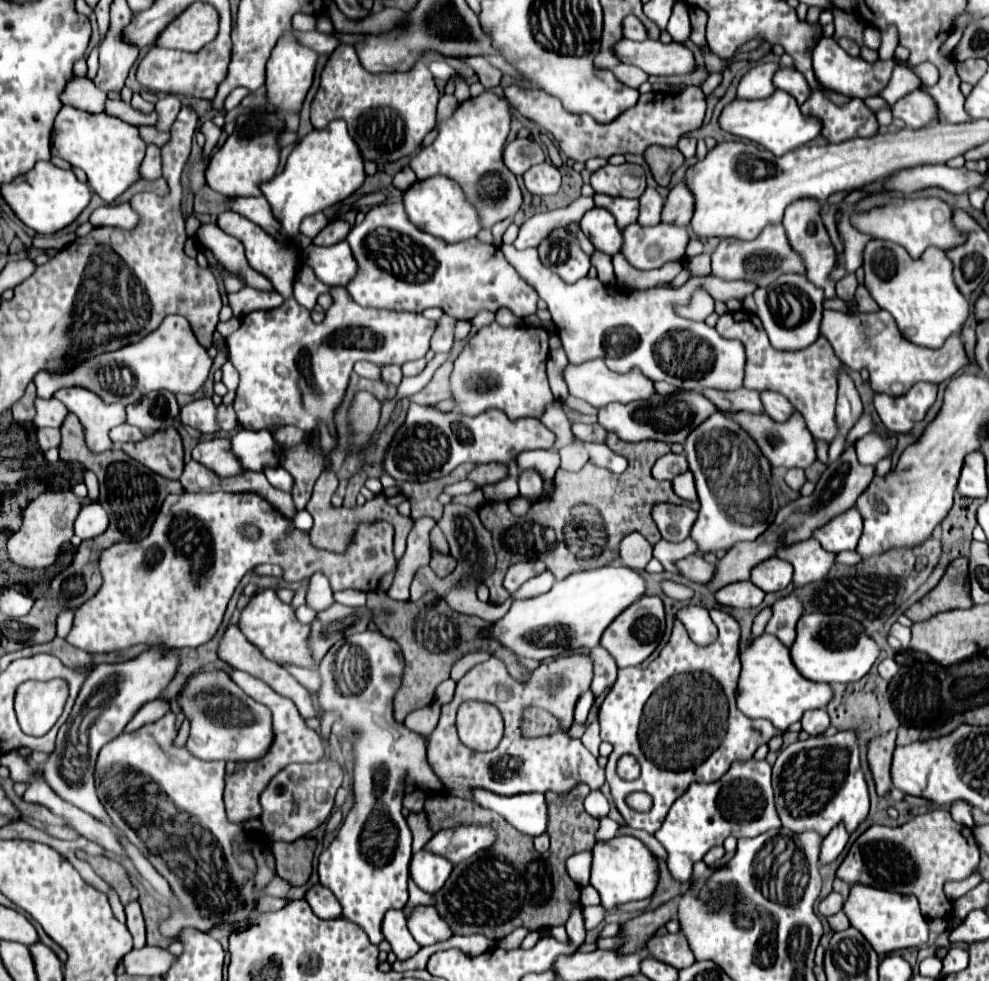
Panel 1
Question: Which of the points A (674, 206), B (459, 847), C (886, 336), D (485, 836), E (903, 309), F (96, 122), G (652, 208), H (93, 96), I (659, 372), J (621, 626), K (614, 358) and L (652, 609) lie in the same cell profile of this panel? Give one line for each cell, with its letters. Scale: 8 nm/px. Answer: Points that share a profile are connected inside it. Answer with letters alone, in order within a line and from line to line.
A
B D
C
E
F
G
H
I K
J L

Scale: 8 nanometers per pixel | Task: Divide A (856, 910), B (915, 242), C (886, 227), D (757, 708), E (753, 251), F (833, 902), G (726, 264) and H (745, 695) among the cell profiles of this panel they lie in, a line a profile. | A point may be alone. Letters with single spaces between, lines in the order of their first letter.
A
B C
D H
E G
F

